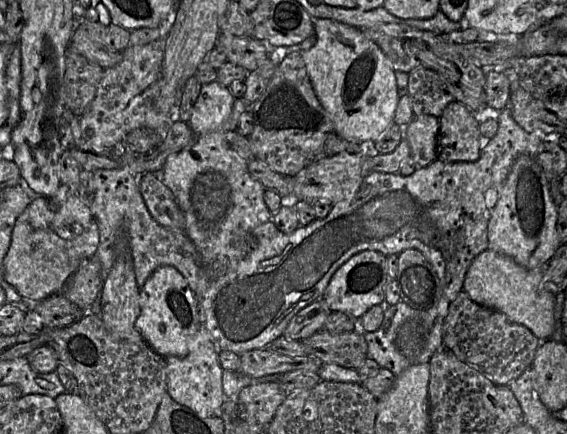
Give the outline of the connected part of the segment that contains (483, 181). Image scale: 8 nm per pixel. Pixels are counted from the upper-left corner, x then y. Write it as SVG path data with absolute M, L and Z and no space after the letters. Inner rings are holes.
M509 106L502 110L498 124L497 134L481 149L480 157L475 162L447 163L435 159L427 167L417 168L410 176L371 173L364 177L354 196L333 204L325 218L299 226L291 233L279 231L271 218L252 231L256 247L239 261L234 270L218 278L211 277L211 272L204 266L195 245L185 232L164 227L151 216L139 190L140 177L133 176L124 168L96 170L95 197L90 210L99 229L96 256L101 264L102 277L106 279L124 245L130 249L139 289L158 267L175 267L195 293L201 308L201 325L206 327L218 351L228 350L240 355L249 350L266 348L281 337L290 320L301 309L322 299L334 273L353 255L374 250L389 256L416 249L423 254L437 276L437 301L427 309L419 310L400 300L384 311L378 330L363 333L367 342L367 357L397 376L410 366L428 363L437 351L443 349L443 325L449 306L463 290L466 273L474 258L489 248L489 220L512 166L521 155L535 158L539 146L544 142L514 120Z

